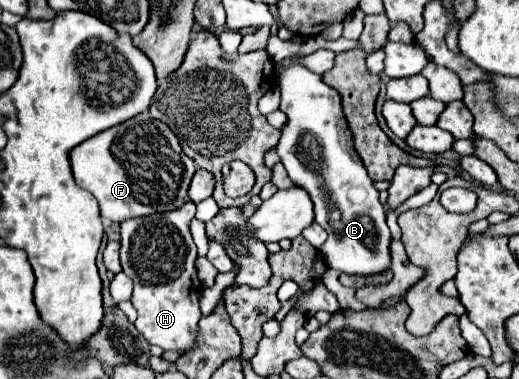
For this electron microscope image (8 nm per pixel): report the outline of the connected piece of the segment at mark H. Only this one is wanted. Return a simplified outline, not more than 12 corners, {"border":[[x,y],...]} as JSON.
{"border":[[195,204],[121,222],[135,328],[195,348]]}

